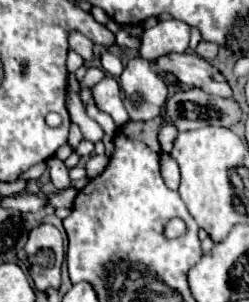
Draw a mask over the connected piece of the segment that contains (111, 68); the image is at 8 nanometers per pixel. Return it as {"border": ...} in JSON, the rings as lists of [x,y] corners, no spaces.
{"border":[[[106,52],[101,56],[101,63],[104,70],[107,70],[107,72],[115,78],[120,77],[124,70],[124,66],[117,56],[108,57],[108,63],[106,65]]]}

